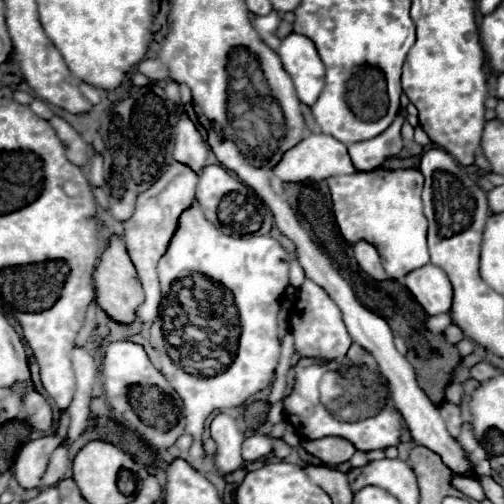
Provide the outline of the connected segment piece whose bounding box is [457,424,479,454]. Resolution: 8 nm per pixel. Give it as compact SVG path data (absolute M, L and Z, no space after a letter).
M463 424L461 436L459 436L457 440L459 440L459 444L463 446L463 450L465 450L467 454L479 446L479 442L475 440L475 434L473 434L473 428L471 428L471 424Z

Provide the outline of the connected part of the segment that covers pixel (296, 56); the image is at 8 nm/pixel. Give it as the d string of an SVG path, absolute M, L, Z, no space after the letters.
M291 32L287 38L281 40L277 54L283 62L283 68L287 70L287 74L295 84L299 100L311 106L321 94L325 76L325 64L313 40L297 32Z

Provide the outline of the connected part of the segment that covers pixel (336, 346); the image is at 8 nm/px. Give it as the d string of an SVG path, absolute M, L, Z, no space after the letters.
M305 278L299 298L293 304L291 318L289 318L289 332L295 340L295 352L299 356L309 356L309 358L319 358L319 360L341 360L349 352L353 340L345 328L341 310L337 304L331 300L331 296L313 280Z

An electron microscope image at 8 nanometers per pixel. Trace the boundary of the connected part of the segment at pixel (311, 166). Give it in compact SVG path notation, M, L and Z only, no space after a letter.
M311 134L305 140L301 140L295 148L287 150L281 162L273 168L273 172L285 182L303 182L303 180L327 180L331 176L357 174L357 168L353 168L353 162L349 160L347 146L341 144L337 138L327 134Z

